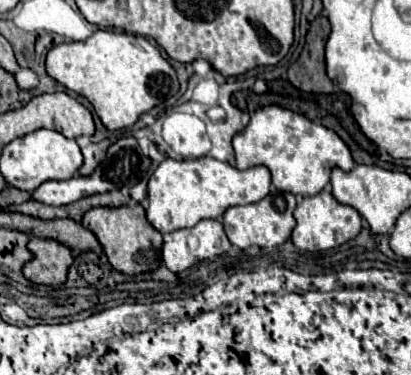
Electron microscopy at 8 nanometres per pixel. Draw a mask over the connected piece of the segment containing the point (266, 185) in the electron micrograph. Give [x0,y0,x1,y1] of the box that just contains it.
[147,156,271,234]

